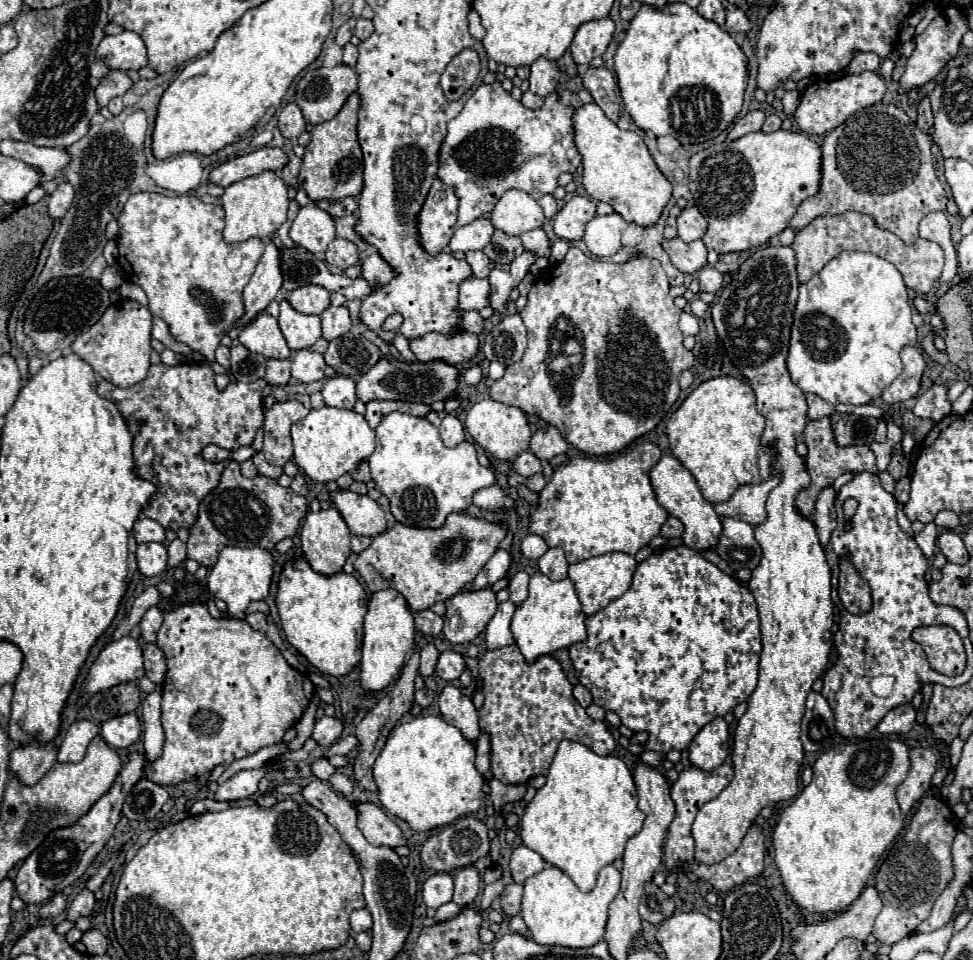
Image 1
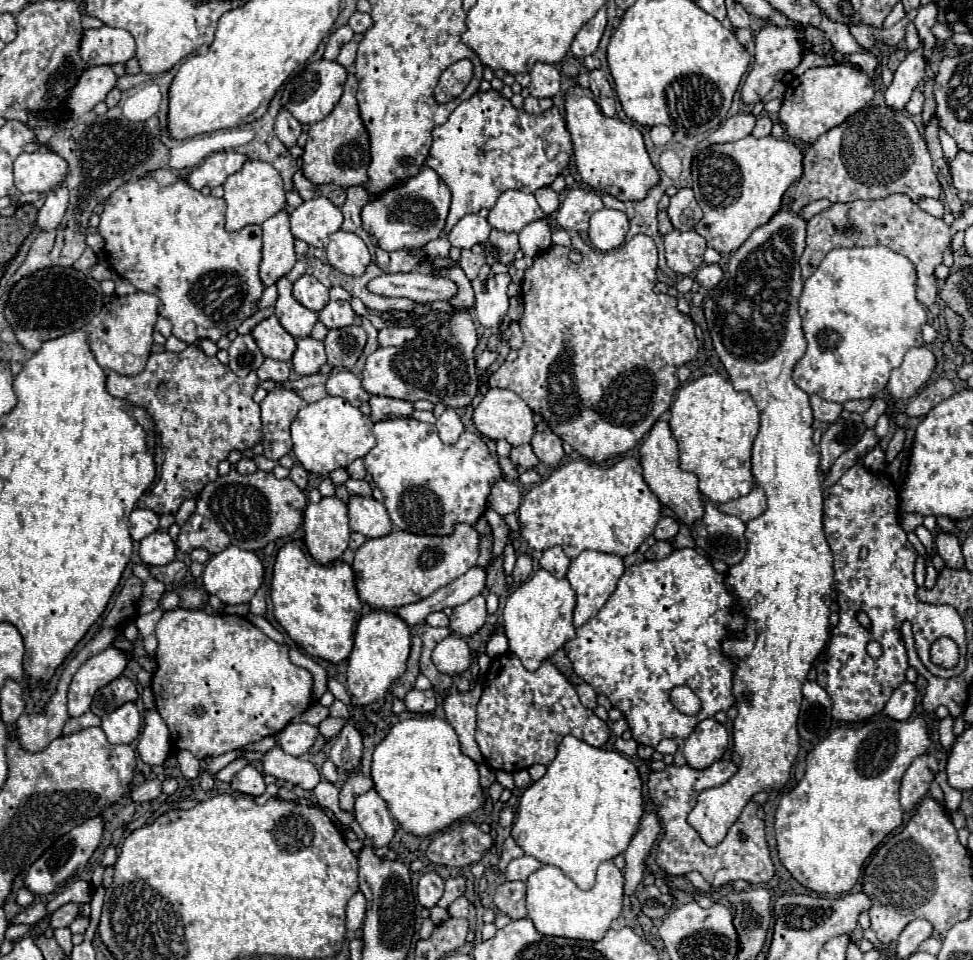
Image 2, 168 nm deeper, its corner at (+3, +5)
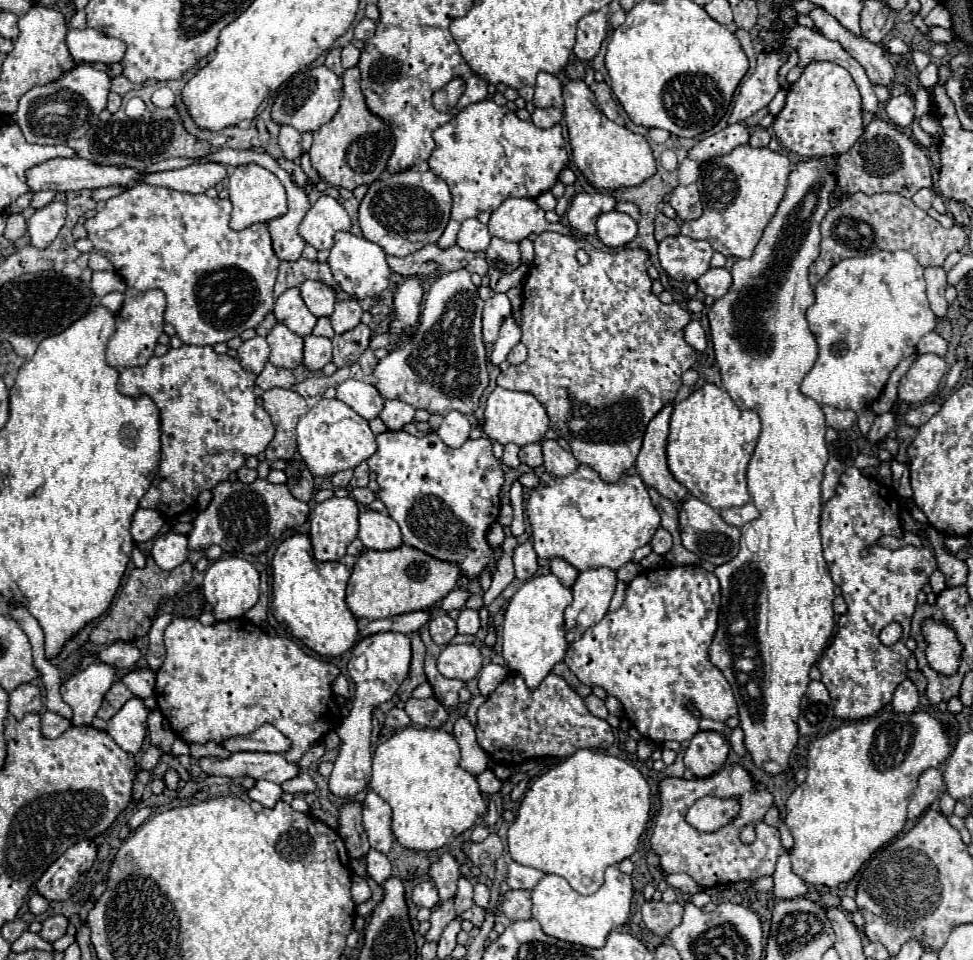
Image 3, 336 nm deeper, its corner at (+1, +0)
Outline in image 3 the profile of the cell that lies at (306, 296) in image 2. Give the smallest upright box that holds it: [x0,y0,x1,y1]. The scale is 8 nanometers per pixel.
[301,281,335,317]

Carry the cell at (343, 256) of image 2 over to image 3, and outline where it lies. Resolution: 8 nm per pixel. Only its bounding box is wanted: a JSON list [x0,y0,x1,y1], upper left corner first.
[327,231,391,299]

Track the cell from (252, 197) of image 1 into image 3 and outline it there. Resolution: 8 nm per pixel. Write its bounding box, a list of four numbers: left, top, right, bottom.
[227,165,287,231]

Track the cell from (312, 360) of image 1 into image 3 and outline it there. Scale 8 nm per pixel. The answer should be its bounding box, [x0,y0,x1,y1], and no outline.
[303,337,331,371]

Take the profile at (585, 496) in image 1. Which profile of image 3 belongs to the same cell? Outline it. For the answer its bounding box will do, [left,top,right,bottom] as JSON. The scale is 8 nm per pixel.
[525,465,659,571]

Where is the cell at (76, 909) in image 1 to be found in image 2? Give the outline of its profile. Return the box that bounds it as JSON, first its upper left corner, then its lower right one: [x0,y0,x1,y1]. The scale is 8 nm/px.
[49,904,79,930]

